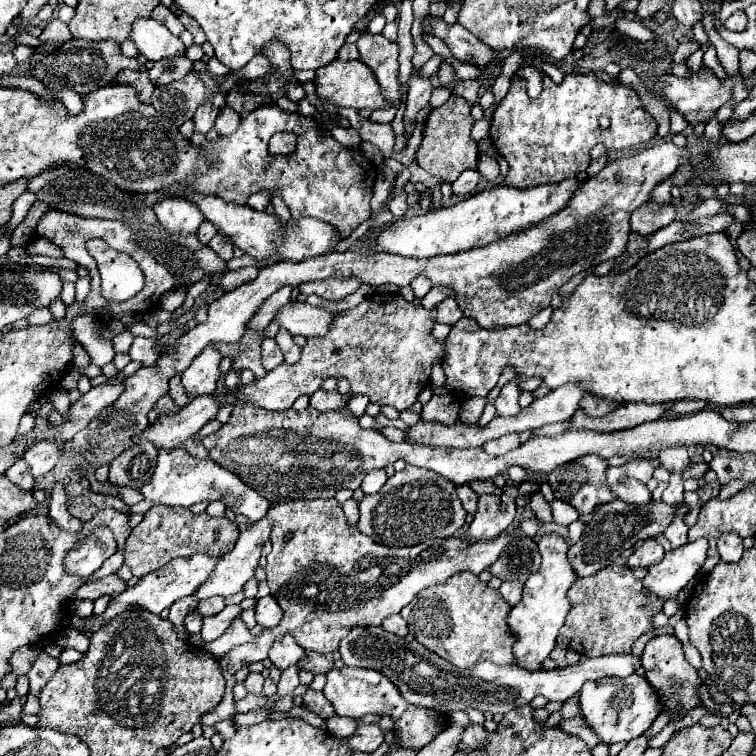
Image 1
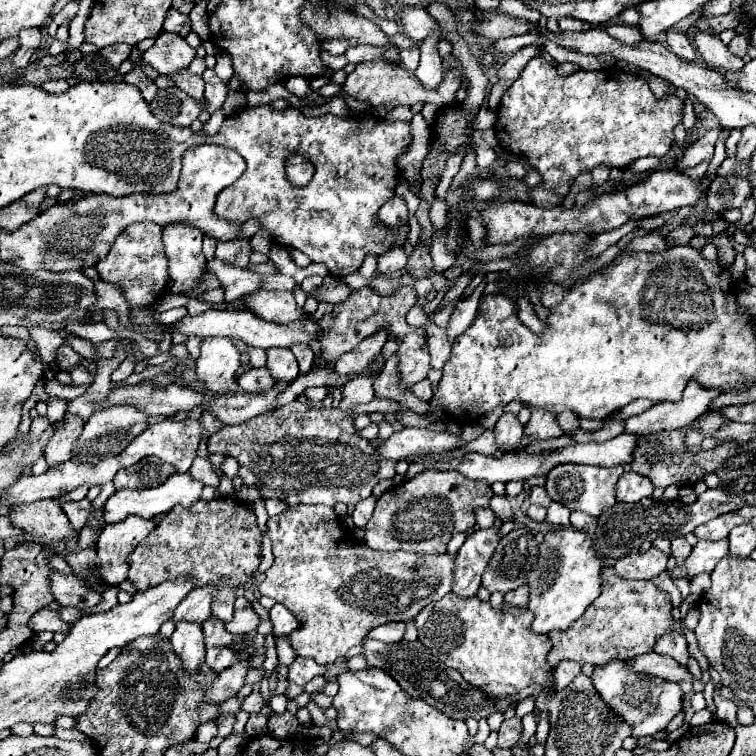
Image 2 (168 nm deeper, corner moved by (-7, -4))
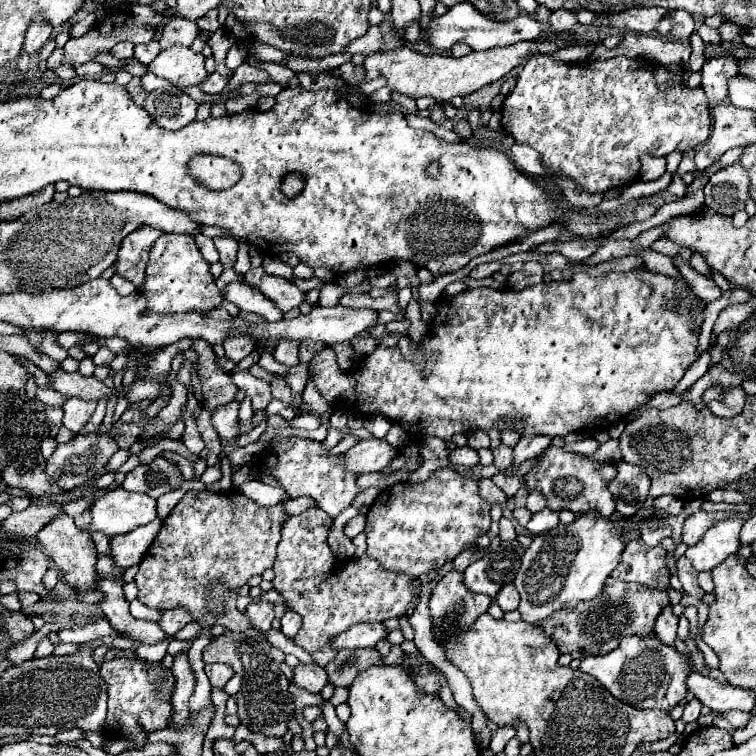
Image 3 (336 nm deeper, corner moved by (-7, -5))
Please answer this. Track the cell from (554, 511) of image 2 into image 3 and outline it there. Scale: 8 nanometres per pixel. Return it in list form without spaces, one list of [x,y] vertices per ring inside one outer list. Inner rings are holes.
[[[542,509],[540,513],[532,515],[532,519],[526,523],[526,531],[530,535],[538,535],[538,533],[544,533],[544,531],[550,531],[558,525],[558,513],[554,511],[548,511],[548,509]]]

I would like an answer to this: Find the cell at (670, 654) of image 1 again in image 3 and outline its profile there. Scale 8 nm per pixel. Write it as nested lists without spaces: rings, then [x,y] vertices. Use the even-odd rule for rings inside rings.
[[[672,605],[664,607],[664,611],[660,613],[660,617],[656,619],[656,625],[654,625],[656,637],[662,639],[662,643],[674,645],[676,629],[678,629],[678,617],[672,613]]]

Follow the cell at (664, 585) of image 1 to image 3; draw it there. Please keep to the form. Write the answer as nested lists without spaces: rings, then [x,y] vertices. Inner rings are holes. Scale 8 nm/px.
[[[740,517],[716,521],[694,547],[686,549],[684,555],[692,561],[696,571],[712,571],[740,549],[742,525],[744,519]]]

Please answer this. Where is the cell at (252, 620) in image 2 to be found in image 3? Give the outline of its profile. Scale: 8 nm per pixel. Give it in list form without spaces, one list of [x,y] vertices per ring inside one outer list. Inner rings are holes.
[[[254,601],[248,605],[246,609],[246,615],[250,617],[252,625],[260,631],[268,631],[270,629],[270,623],[274,619],[274,605],[272,603],[266,603],[266,601]]]

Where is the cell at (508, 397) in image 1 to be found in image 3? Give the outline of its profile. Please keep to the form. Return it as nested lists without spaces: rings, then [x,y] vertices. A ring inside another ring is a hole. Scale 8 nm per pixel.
[[[500,445],[498,449],[494,449],[494,465],[498,467],[500,473],[502,473],[506,467],[510,467],[510,465],[512,465],[512,447]]]

